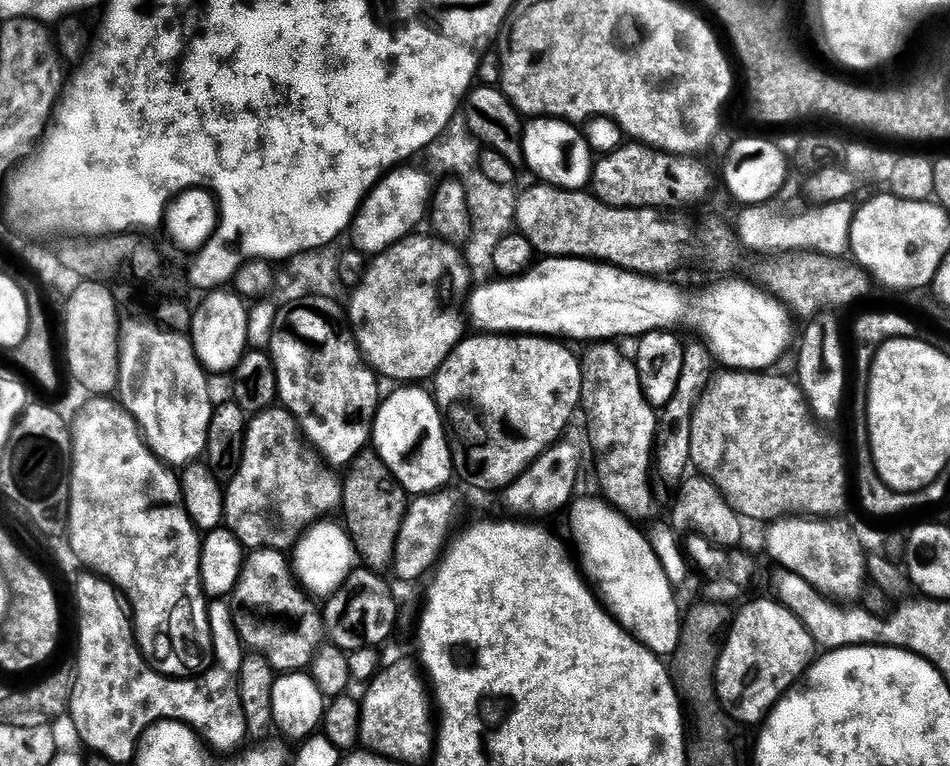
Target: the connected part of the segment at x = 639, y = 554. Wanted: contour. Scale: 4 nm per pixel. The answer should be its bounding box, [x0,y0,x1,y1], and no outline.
[567,498,682,657]

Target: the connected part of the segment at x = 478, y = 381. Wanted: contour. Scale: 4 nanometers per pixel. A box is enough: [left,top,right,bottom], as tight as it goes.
[434,334,585,492]

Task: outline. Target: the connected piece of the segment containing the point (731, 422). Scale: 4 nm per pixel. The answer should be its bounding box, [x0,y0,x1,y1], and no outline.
[687,371,850,522]

